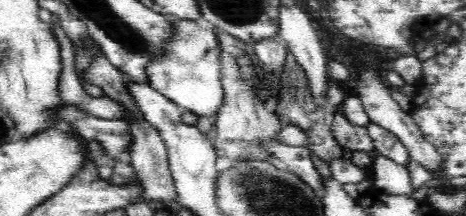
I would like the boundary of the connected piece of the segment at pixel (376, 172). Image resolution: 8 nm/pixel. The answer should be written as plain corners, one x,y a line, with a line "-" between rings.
373,152
375,160
370,171
370,178
375,188
391,195
420,196
424,199
427,192
416,190
416,187
412,185
412,179
410,179
410,173
406,167
382,154

